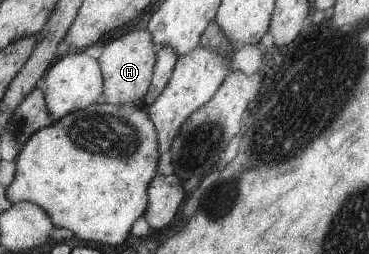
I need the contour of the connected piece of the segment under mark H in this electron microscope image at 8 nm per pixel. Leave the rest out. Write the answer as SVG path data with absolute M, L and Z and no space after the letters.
M135 30L115 40L110 40L102 48L98 61L102 76L106 79L103 102L110 105L139 104L153 85L157 48L152 34L147 30Z

